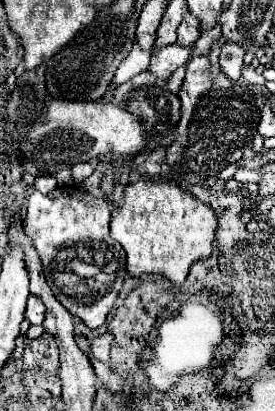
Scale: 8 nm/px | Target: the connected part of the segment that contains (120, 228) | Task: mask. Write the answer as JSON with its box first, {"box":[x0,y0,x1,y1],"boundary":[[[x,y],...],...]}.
{"box":[110,179,217,285],"boundary":[[[139,179],[137,183],[127,185],[124,191],[123,207],[115,209],[110,223],[110,235],[121,243],[121,247],[127,253],[127,273],[131,277],[141,277],[143,273],[157,273],[167,277],[173,285],[183,285],[187,271],[193,263],[209,259],[213,255],[213,243],[215,243],[215,231],[217,231],[217,215],[211,207],[197,201],[197,197],[191,197],[189,193],[181,191],[175,183],[167,179],[159,181],[147,181]]]}

